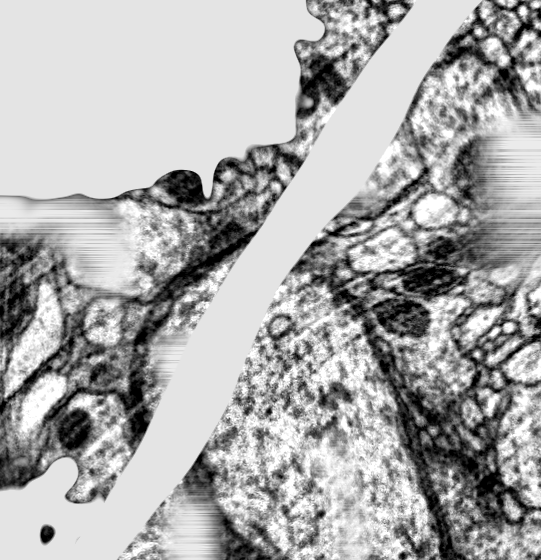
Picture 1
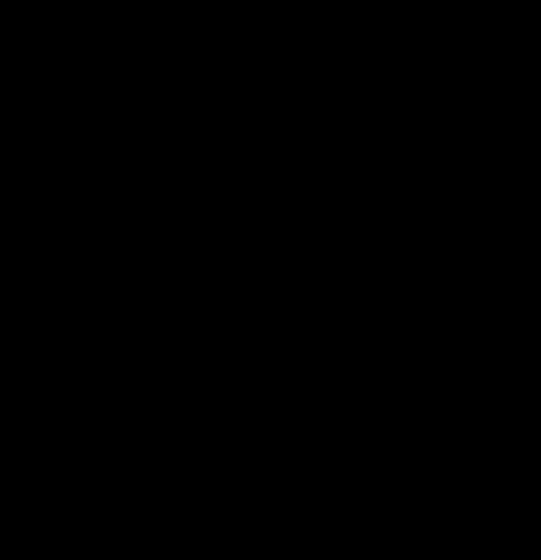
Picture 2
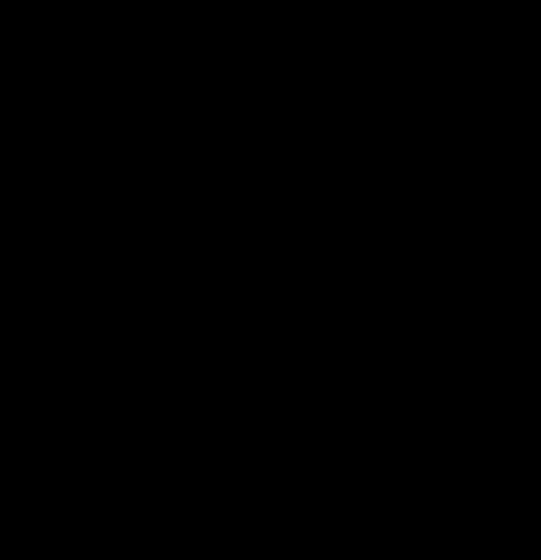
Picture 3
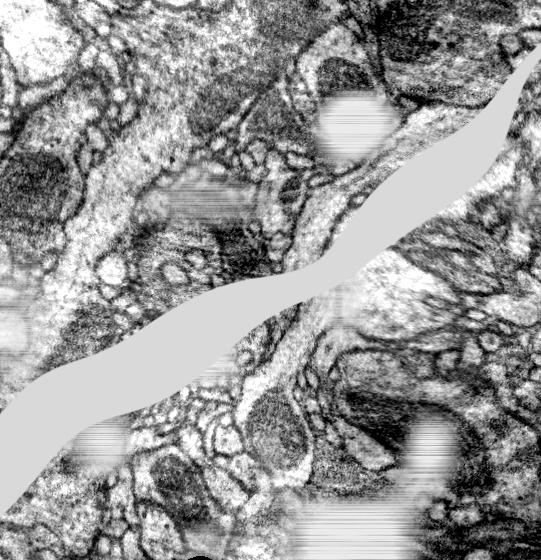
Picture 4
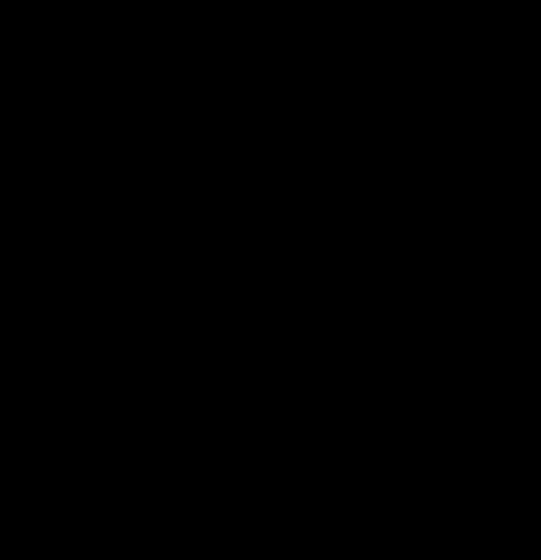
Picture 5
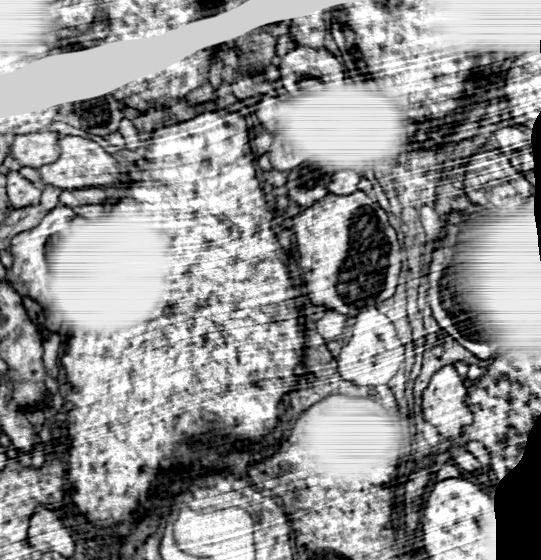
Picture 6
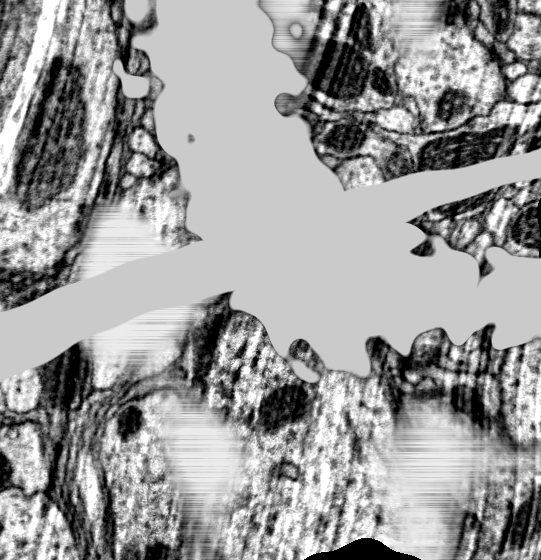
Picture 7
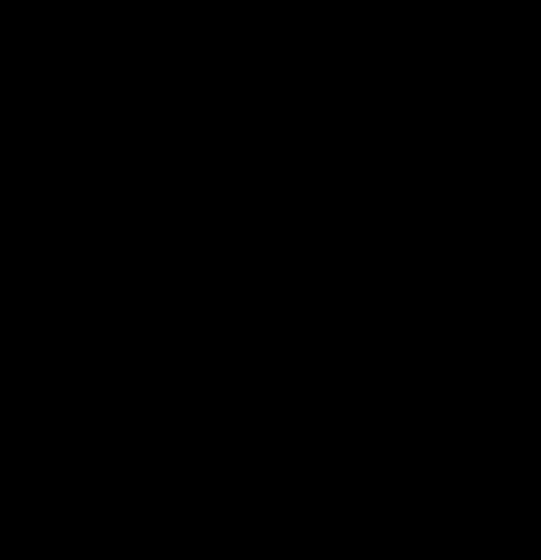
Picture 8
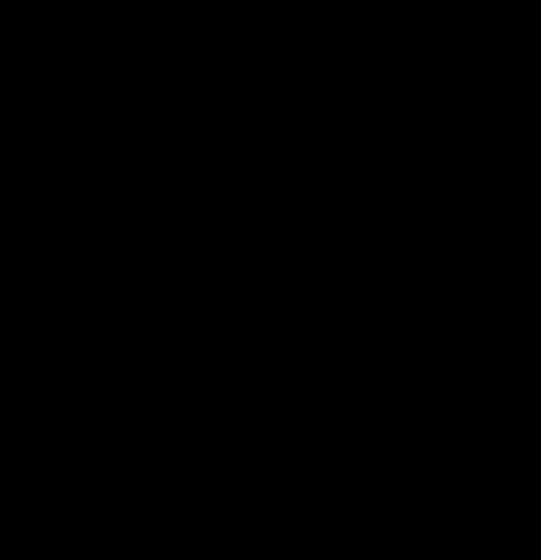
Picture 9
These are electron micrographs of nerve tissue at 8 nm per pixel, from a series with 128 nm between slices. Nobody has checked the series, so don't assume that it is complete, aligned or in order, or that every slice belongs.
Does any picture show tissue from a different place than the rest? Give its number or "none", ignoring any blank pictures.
4

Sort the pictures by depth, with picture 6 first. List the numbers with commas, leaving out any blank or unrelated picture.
6, 1, 7

